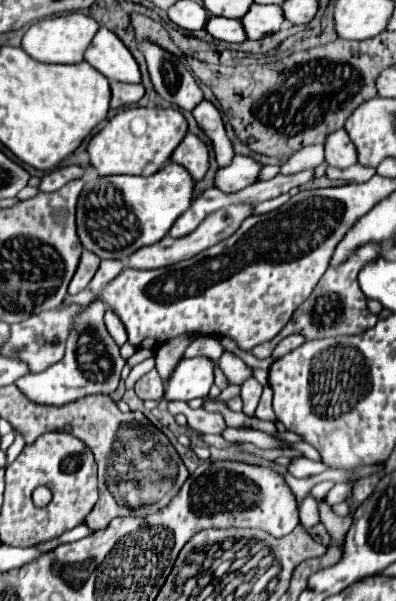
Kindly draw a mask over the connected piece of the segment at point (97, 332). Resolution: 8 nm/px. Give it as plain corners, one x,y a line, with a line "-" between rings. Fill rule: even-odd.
95,297
95,301
81,307
81,311
75,315
75,323
71,325
63,359
37,375
21,377
19,389
31,401
45,405
65,405
91,393
111,393
117,389
125,359
121,359
119,347
107,333
103,315
105,315
105,305
101,297

